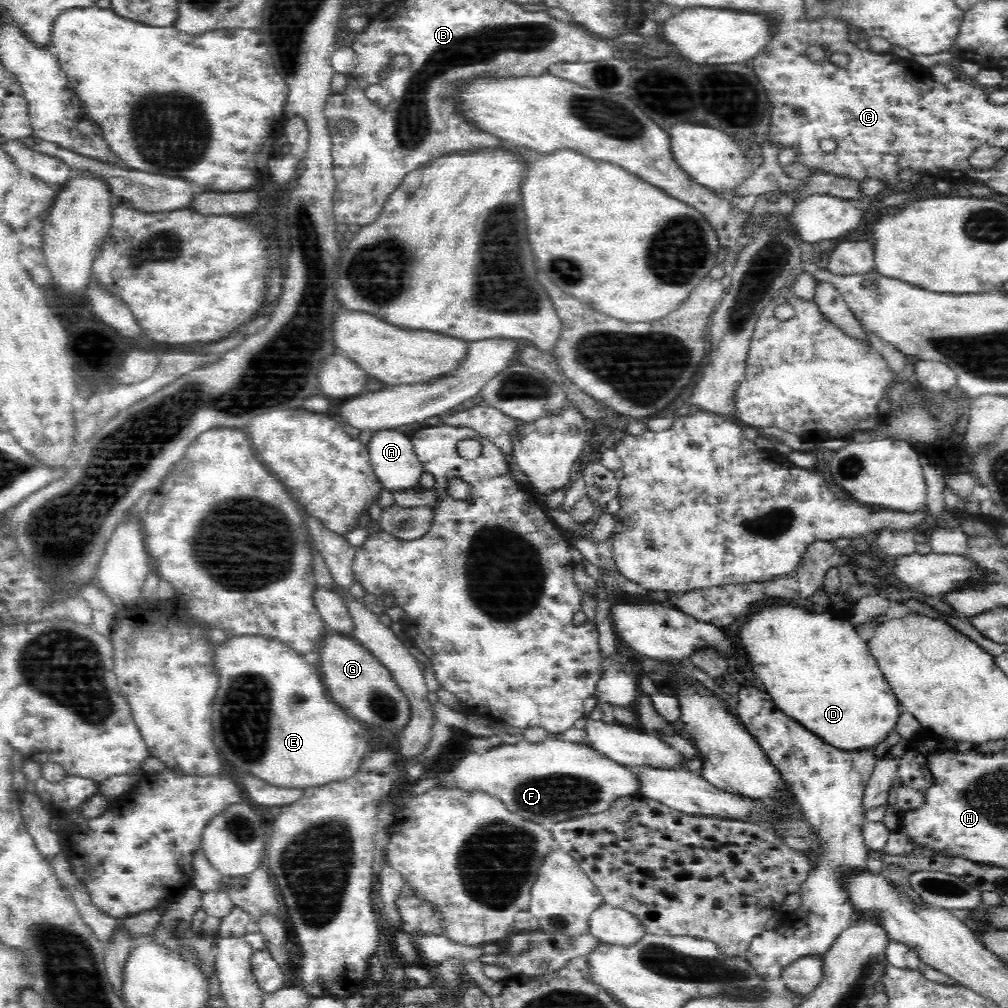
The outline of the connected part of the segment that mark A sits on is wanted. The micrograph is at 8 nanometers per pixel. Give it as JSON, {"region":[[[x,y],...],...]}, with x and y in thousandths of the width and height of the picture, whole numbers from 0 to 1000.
{"region":[[[387,425],[371,429],[364,436],[366,455],[380,484],[399,486],[415,482],[422,466],[411,448],[408,431]]]}

